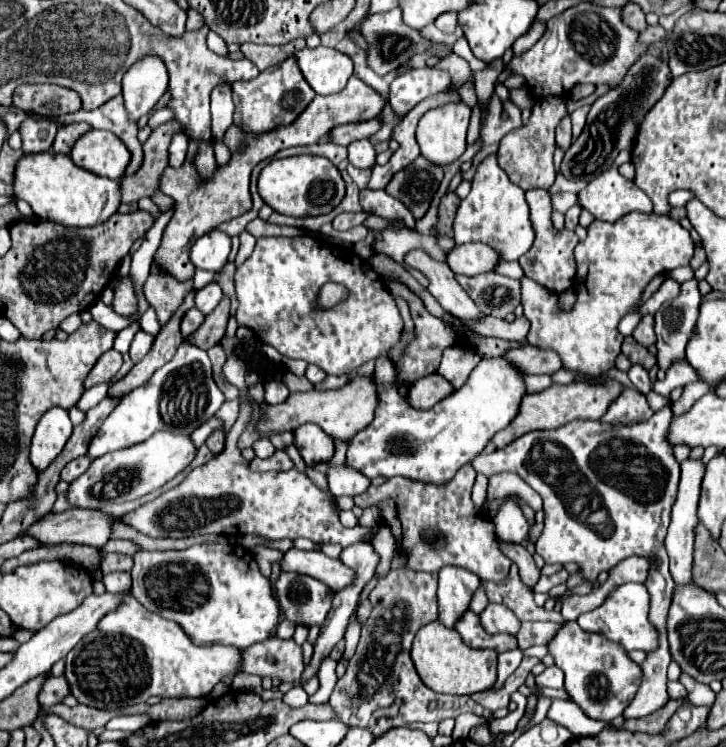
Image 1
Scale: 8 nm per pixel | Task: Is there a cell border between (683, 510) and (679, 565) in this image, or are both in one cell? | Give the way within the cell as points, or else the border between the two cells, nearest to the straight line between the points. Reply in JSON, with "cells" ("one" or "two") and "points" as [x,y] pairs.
{"cells":"one","points":[[681,538]]}

